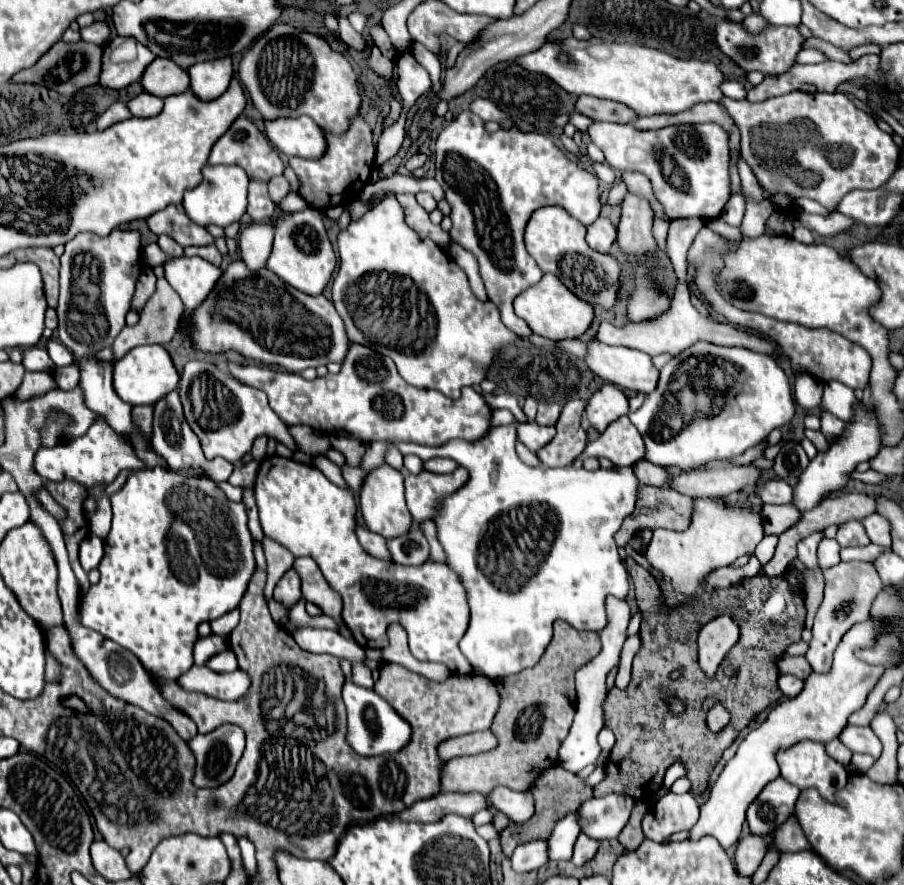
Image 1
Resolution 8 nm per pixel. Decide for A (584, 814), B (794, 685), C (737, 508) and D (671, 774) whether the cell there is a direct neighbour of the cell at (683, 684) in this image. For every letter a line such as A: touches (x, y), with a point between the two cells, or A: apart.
A: touches (616, 794)
B: touches (779, 686)
C: touches (680, 607)
D: touches (670, 766)

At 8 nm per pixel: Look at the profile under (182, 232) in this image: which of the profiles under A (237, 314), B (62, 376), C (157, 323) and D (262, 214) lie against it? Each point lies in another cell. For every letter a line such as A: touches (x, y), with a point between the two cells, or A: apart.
A: apart
B: apart
C: apart
D: apart

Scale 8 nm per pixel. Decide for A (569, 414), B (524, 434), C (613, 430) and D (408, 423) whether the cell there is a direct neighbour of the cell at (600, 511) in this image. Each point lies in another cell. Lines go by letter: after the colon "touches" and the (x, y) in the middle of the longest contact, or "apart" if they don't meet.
A: touches (555, 467)
B: touches (516, 431)
C: touches (624, 464)
D: touches (460, 438)

